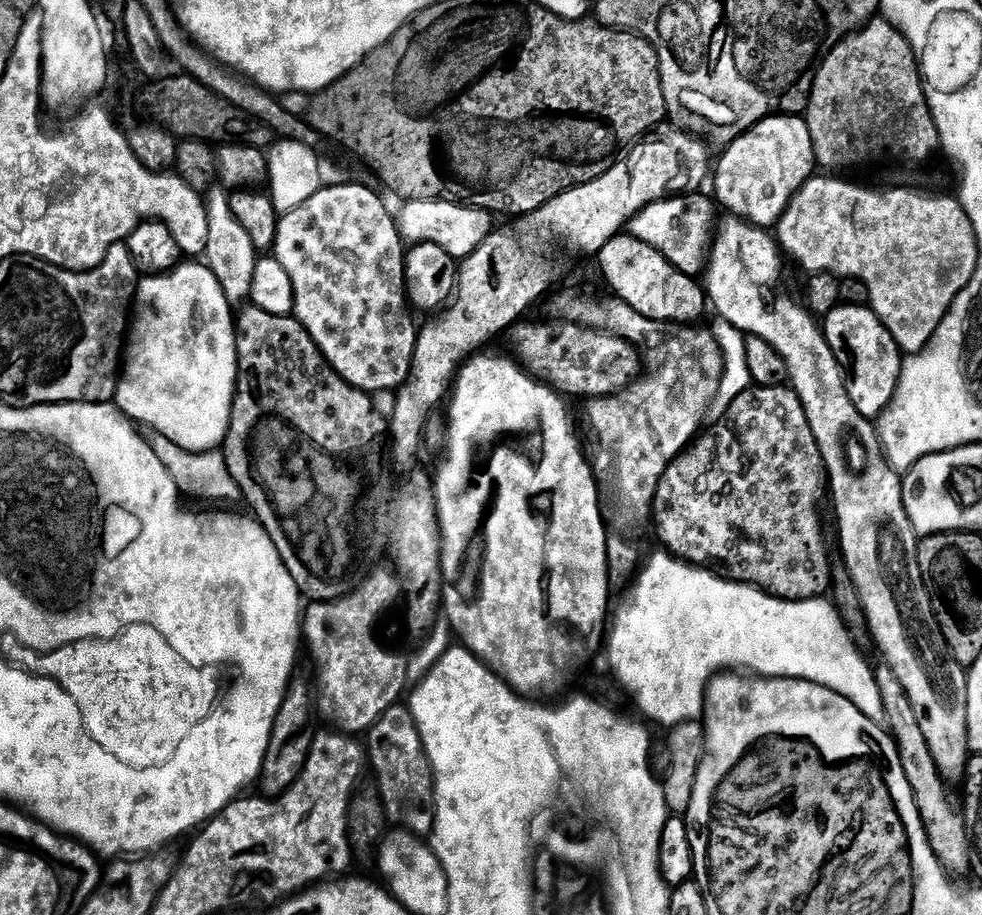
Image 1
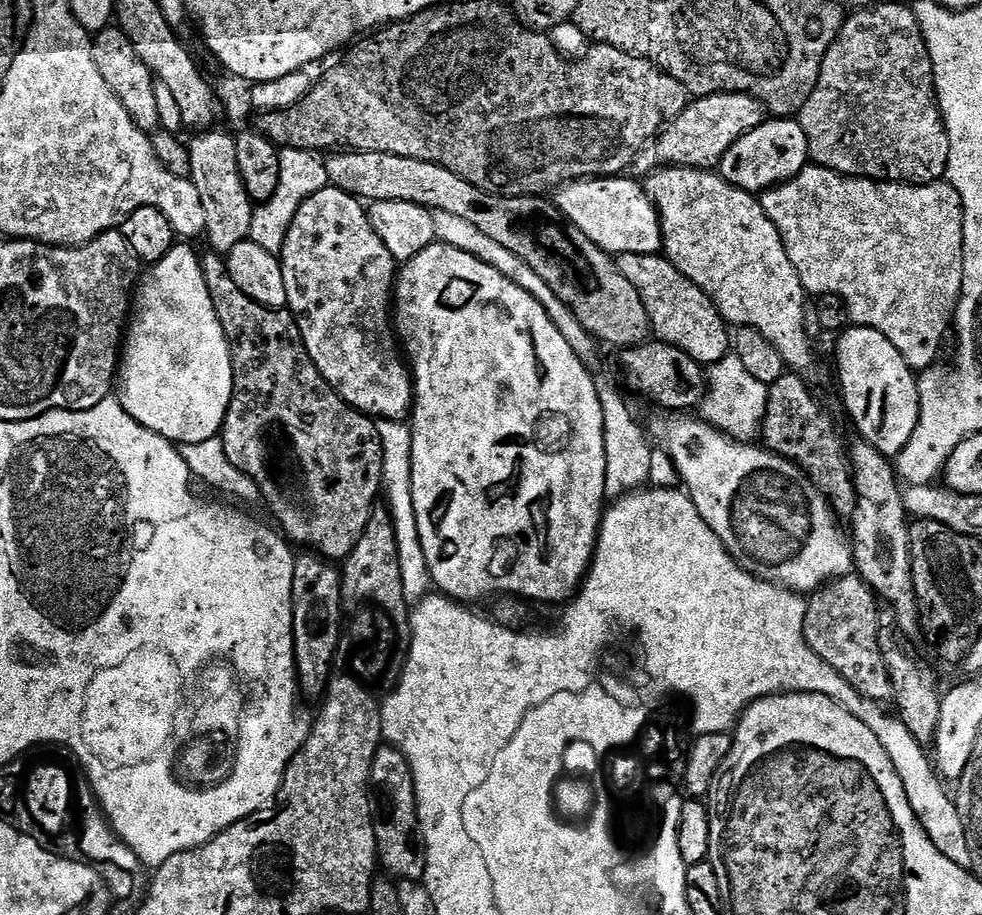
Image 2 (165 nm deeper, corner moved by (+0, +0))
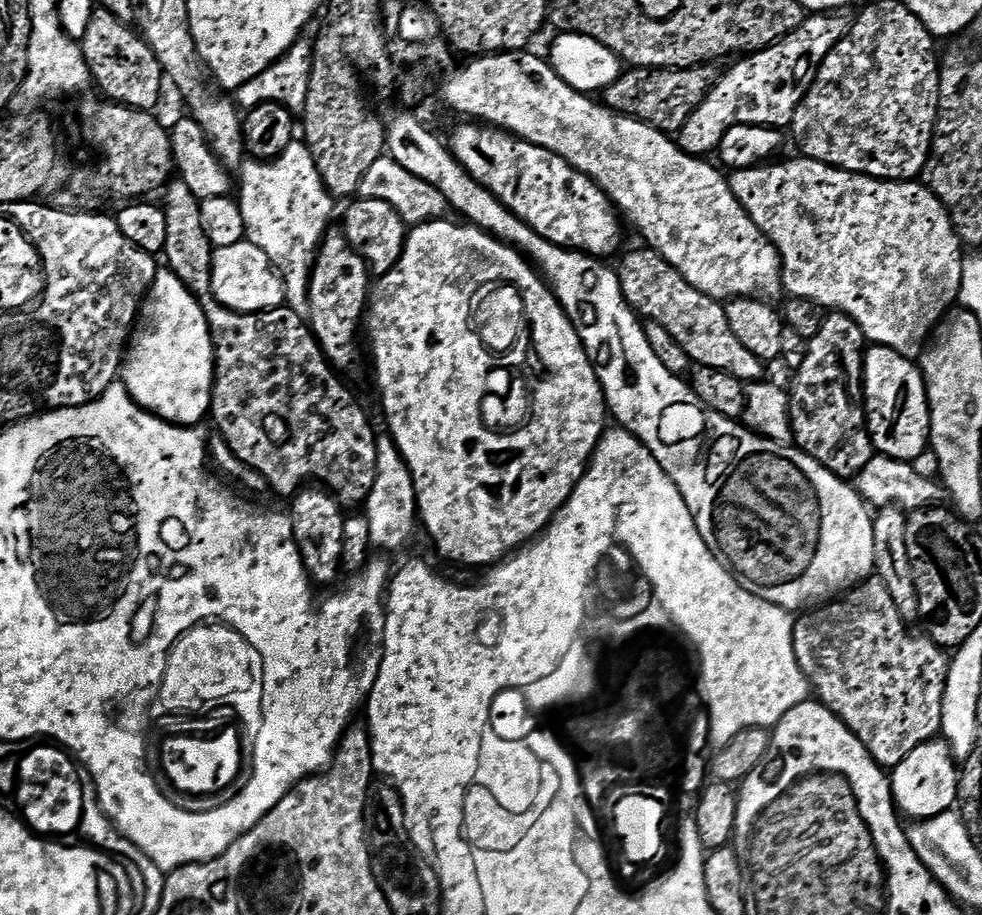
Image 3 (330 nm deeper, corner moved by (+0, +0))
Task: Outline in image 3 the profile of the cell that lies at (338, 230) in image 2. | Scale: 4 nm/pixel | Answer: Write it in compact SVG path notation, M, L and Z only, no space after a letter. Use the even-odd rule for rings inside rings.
M329 231L321 241L315 263L311 268L308 296L312 304L310 327L312 333L316 335L316 340L319 342L321 350L328 357L329 364L337 370L354 367L356 359L360 356L360 348L356 345L356 331L359 328L361 331L362 321L365 319L366 309L370 303L370 273L368 263L348 245L348 240L344 237L343 231Z

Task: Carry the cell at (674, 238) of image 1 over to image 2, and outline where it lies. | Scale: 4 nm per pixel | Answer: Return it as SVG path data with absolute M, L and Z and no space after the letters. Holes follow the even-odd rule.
M623 175L611 178L593 178L590 180L573 180L555 193L554 204L559 215L567 223L573 224L582 234L598 245L603 252L619 258L622 254L646 254L655 256L664 247L664 231L660 228L660 214L656 203L648 197L645 185L636 180L624 180Z

